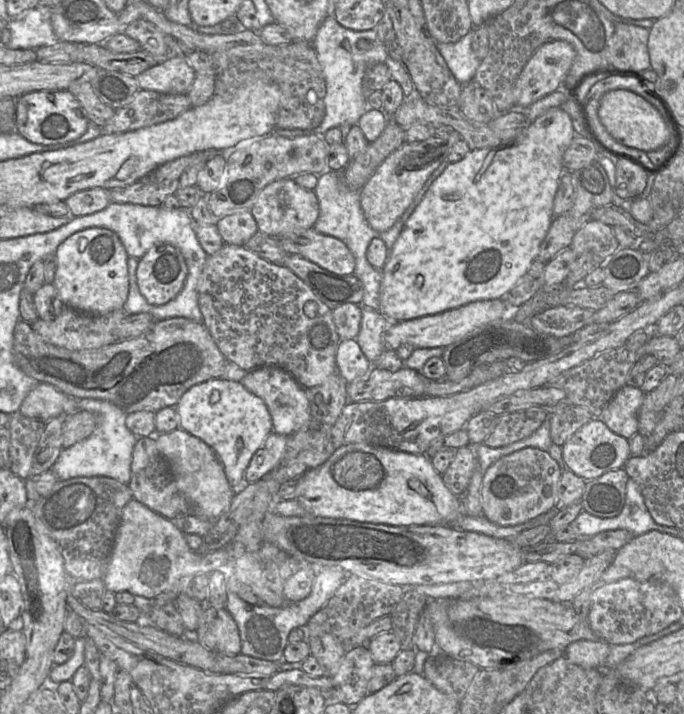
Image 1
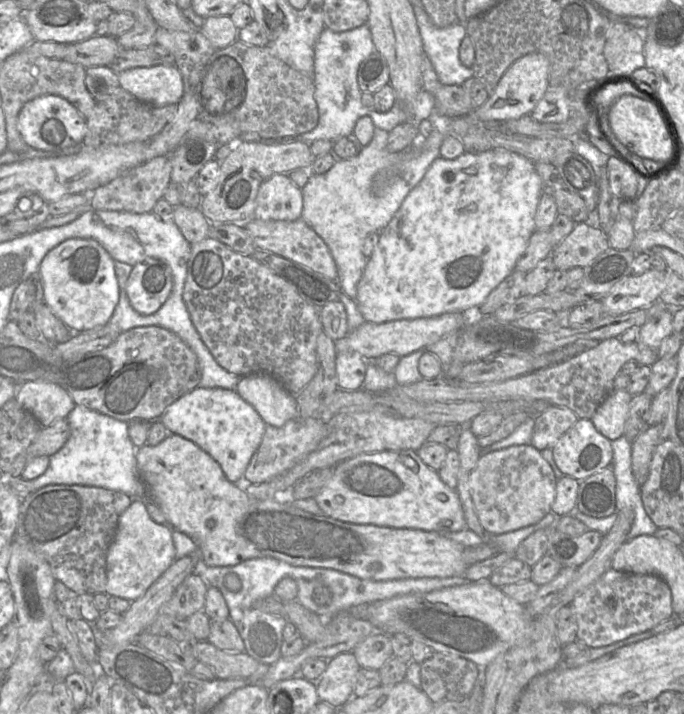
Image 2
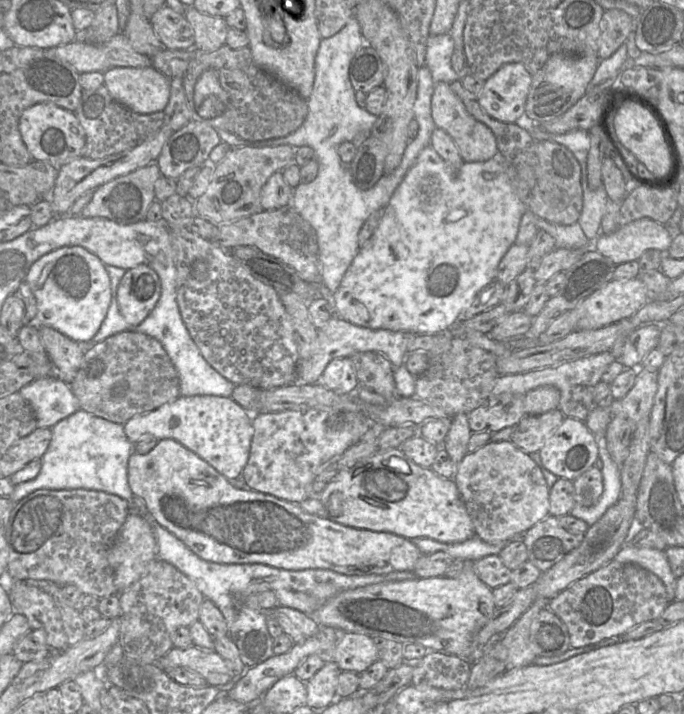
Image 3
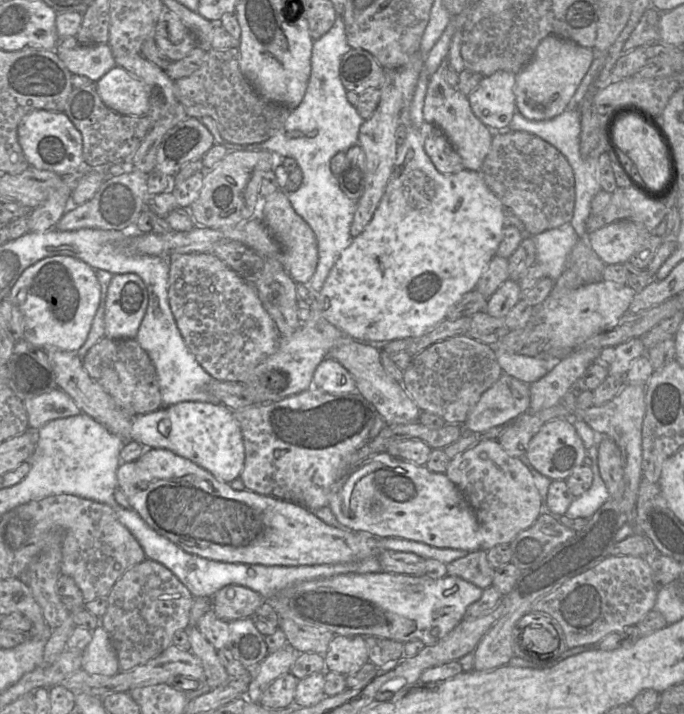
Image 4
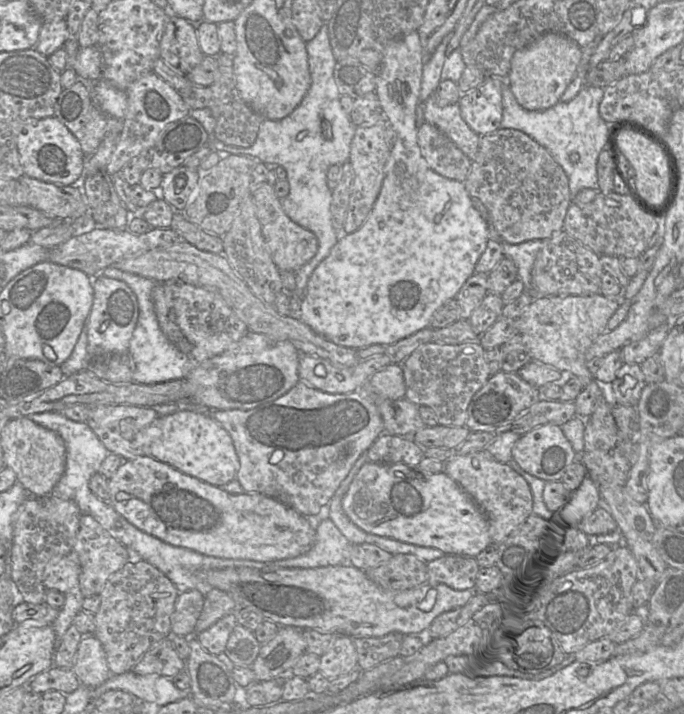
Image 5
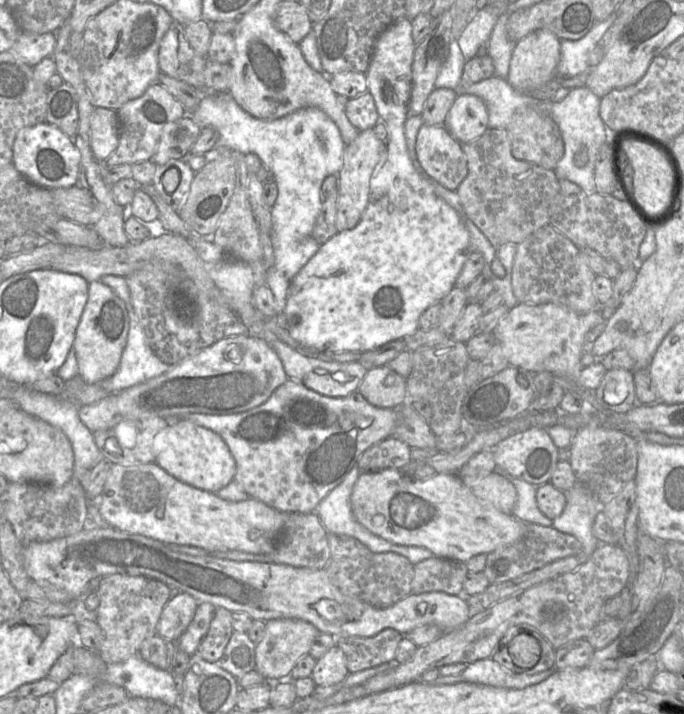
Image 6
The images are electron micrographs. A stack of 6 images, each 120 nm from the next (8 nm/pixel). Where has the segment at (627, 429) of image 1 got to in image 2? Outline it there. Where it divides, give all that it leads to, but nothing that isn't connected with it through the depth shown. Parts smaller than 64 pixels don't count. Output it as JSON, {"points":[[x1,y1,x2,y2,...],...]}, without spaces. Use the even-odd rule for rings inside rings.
{"points":[[625,389,611,391,590,418,596,430,609,440,623,436,631,399]]}

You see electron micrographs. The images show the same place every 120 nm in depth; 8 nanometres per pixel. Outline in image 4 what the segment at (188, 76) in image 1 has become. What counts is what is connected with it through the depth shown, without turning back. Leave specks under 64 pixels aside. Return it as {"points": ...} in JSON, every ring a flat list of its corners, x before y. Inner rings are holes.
{"points":[[114,66,95,83,98,95,106,106,124,114,146,115,148,94,141,80,120,66]]}

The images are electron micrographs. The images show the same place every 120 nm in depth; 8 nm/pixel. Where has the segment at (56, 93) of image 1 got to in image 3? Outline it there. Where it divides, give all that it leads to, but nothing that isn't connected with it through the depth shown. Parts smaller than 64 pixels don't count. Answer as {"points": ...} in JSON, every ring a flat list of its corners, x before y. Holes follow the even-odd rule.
{"points":[[43,102,26,108,18,124,23,143,35,161,46,161,52,166,62,166,83,156,86,135,76,115,53,103]]}

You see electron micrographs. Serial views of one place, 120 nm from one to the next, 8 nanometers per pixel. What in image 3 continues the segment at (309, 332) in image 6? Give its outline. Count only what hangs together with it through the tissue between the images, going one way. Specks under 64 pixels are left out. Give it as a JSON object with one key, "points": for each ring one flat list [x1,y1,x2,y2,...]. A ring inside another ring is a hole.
{"points":[[426,146,395,190,389,203,380,212,378,227,370,240,359,249,346,270,339,287,334,291,335,314,348,322,372,329,408,331,416,334,435,334,448,331,450,327,462,319,462,311,470,305,475,295,495,280,498,264,507,250,515,243,520,220,525,211,526,207,513,190,505,171,505,159,499,152,486,161,464,161,455,171,432,146]]}

